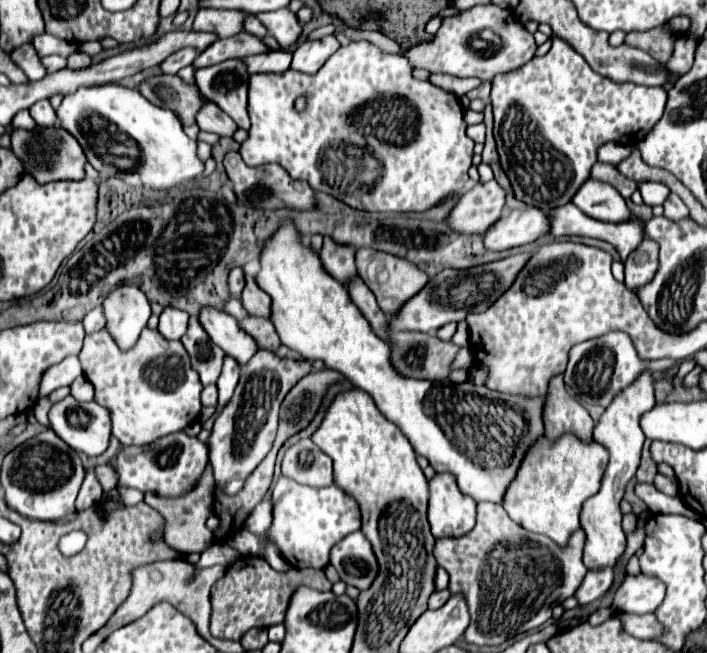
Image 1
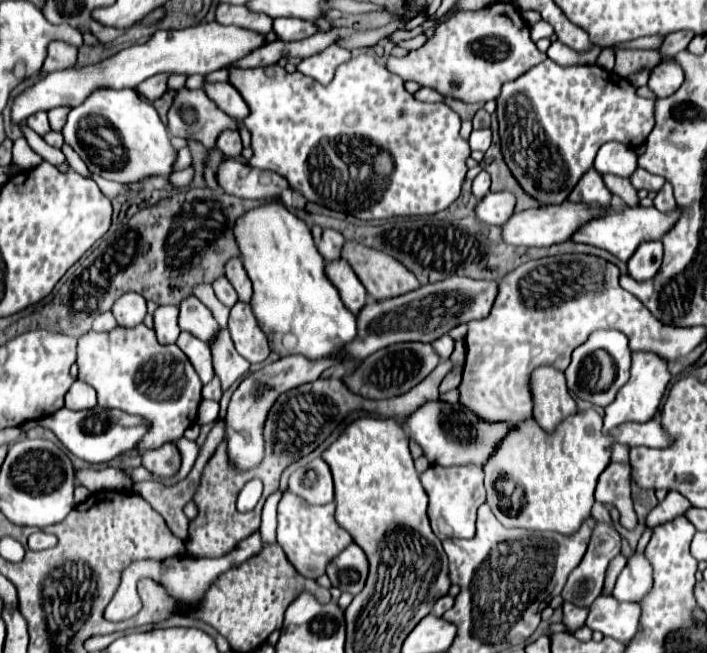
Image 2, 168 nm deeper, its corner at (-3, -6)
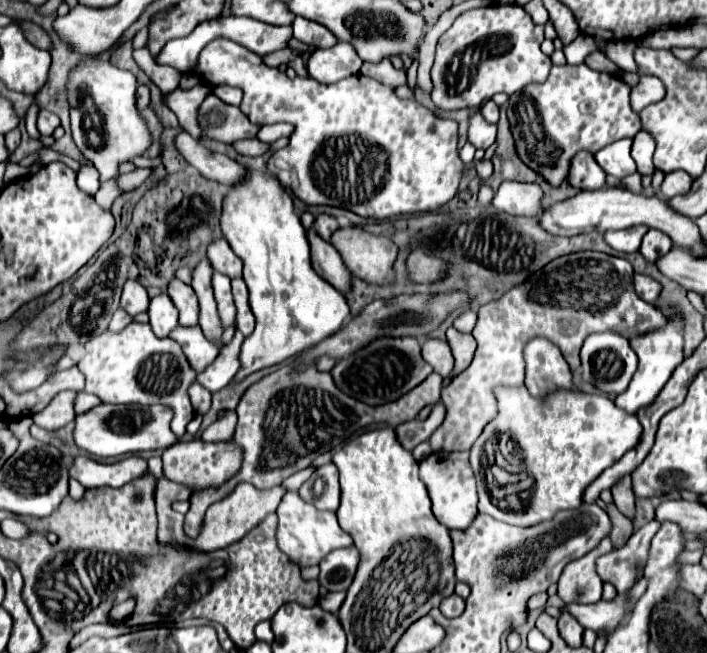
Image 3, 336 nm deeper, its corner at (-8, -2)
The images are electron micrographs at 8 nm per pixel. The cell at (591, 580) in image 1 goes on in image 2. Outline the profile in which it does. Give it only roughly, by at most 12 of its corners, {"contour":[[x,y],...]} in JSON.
{"contour":[[563,604],[563,626],[569,634],[585,624],[587,608]]}

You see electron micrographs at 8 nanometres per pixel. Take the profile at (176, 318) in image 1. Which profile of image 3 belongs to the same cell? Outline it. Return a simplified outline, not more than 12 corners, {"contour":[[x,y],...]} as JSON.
{"contour":[[168,294],[150,300],[150,326],[158,338],[178,326],[178,310]]}

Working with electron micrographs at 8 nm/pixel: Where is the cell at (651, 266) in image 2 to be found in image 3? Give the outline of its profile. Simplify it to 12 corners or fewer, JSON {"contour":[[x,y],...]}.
{"contour":[[648,230],[640,244],[646,262],[656,264],[668,254],[672,240],[660,230]]}

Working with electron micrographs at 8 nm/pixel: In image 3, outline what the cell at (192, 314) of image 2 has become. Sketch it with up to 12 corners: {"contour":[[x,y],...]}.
{"contour":[[172,280],[168,296],[180,312],[180,326],[196,326],[200,304],[194,290]]}

